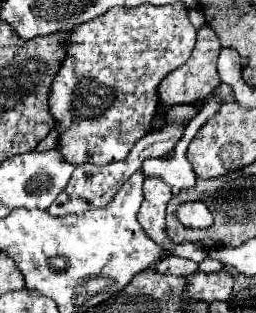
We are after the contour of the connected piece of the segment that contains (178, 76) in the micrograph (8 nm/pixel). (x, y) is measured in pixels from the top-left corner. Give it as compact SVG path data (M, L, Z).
M202 26L198 30L198 40L196 40L196 46L192 50L192 56L188 58L186 64L182 64L178 70L170 72L162 82L160 82L160 102L168 108L172 104L178 104L178 102L194 102L194 98L206 98L214 92L214 86L220 86L220 78L218 78L218 72L216 72L216 58L218 58L218 52L220 52L220 42L218 42L218 36L214 34L214 30L210 30L210 26Z

